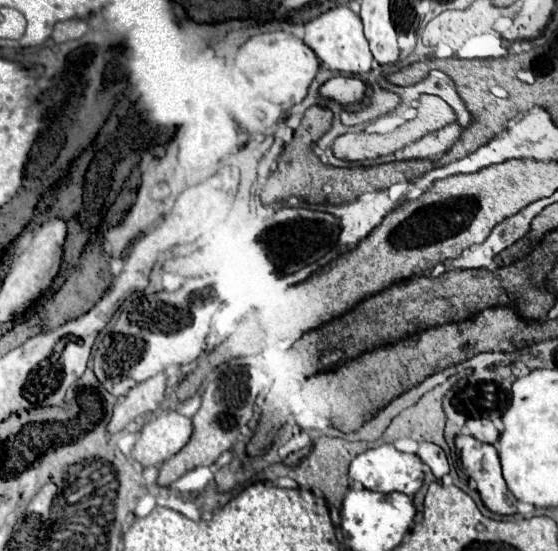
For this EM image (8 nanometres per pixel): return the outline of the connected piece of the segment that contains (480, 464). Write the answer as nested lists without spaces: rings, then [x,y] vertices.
[[[459,434],[455,440],[455,448],[459,452],[459,462],[461,462],[463,472],[467,474],[469,486],[481,494],[483,504],[495,514],[503,514],[503,516],[517,514],[517,506],[515,506],[517,500],[515,500],[515,496],[511,496],[511,492],[501,476],[501,464],[499,464],[499,454],[497,454],[495,446],[483,444],[481,440],[475,440],[473,436]]]

